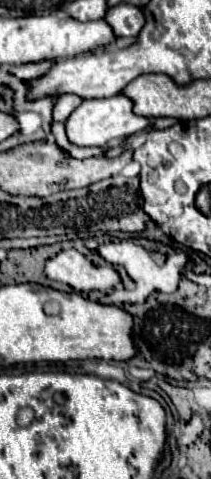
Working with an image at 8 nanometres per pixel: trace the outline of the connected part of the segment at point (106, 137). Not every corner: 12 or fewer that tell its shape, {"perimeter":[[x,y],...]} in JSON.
{"perimeter":[[123,95],[85,99],[67,117],[77,147],[105,147],[147,129]]}

